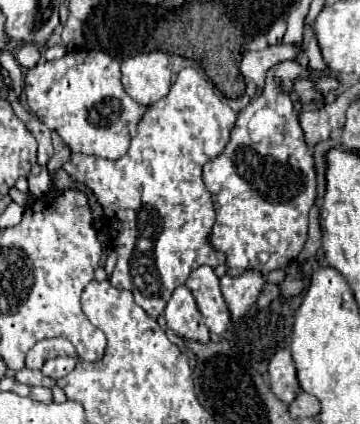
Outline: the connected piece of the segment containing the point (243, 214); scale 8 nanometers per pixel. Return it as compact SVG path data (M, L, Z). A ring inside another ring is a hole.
M283 61L283 63L277 63L275 67L271 67L271 71L267 71L263 95L257 97L255 101L251 101L239 113L235 129L231 131L231 141L227 143L223 153L203 167L203 181L205 181L205 187L209 189L209 193L213 195L213 205L217 211L217 221L215 221L213 233L211 233L211 245L227 255L227 267L229 267L227 273L231 277L237 277L247 269L257 269L265 275L273 269L285 267L301 253L301 249L307 241L307 213L313 207L315 197L317 197L317 179L315 179L311 151L307 149L299 121L293 115L293 101L283 91L283 89L287 89L287 83L291 87L295 77L299 77L303 73L305 71L295 61ZM265 107L273 107L281 117L285 117L287 127L285 127L283 143L273 143L269 139L253 143L249 139L247 123L257 109L265 109Z

